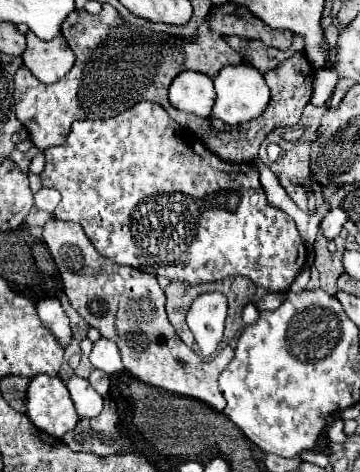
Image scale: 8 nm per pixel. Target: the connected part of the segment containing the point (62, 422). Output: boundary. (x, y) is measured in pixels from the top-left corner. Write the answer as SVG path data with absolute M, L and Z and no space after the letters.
M36 376L28 386L28 418L42 432L60 438L78 424L76 408L58 376Z

